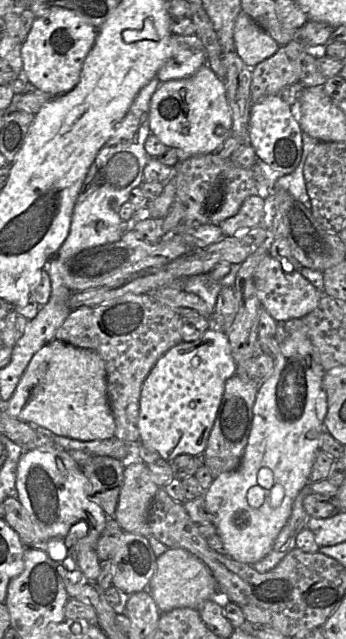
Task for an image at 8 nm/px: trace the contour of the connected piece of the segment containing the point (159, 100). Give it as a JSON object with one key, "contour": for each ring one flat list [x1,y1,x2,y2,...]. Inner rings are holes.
{"contour":[[207,63,192,76,162,82,150,102,151,133,167,147,178,149,180,162,190,156,215,152,229,137,232,123,226,84]]}

